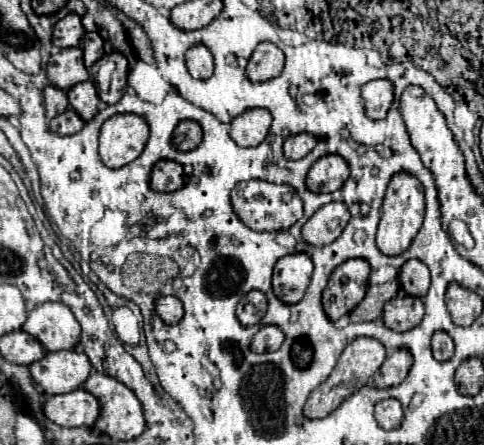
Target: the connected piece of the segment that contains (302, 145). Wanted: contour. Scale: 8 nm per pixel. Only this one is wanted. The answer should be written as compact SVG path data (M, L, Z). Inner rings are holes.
M295 134L285 140L283 154L287 160L301 160L303 156L307 156L313 150L315 144L317 144L317 140L311 134Z

